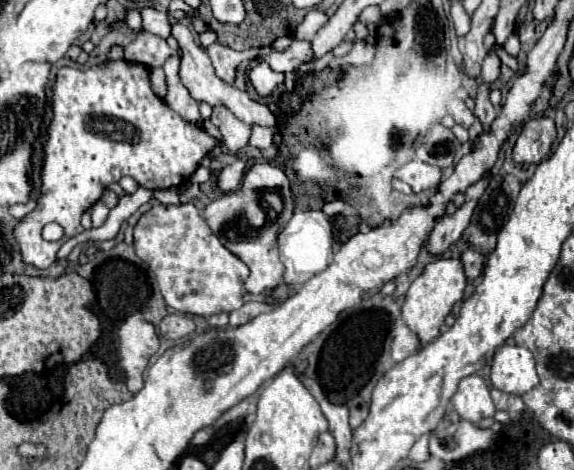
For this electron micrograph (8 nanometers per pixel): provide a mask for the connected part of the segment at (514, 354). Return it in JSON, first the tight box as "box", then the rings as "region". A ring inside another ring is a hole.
{"box":[490,344,538,396],"region":[[[504,344],[492,360],[492,372],[490,372],[492,386],[522,396],[530,392],[538,384],[536,364],[534,356],[524,346],[508,346]]]}

